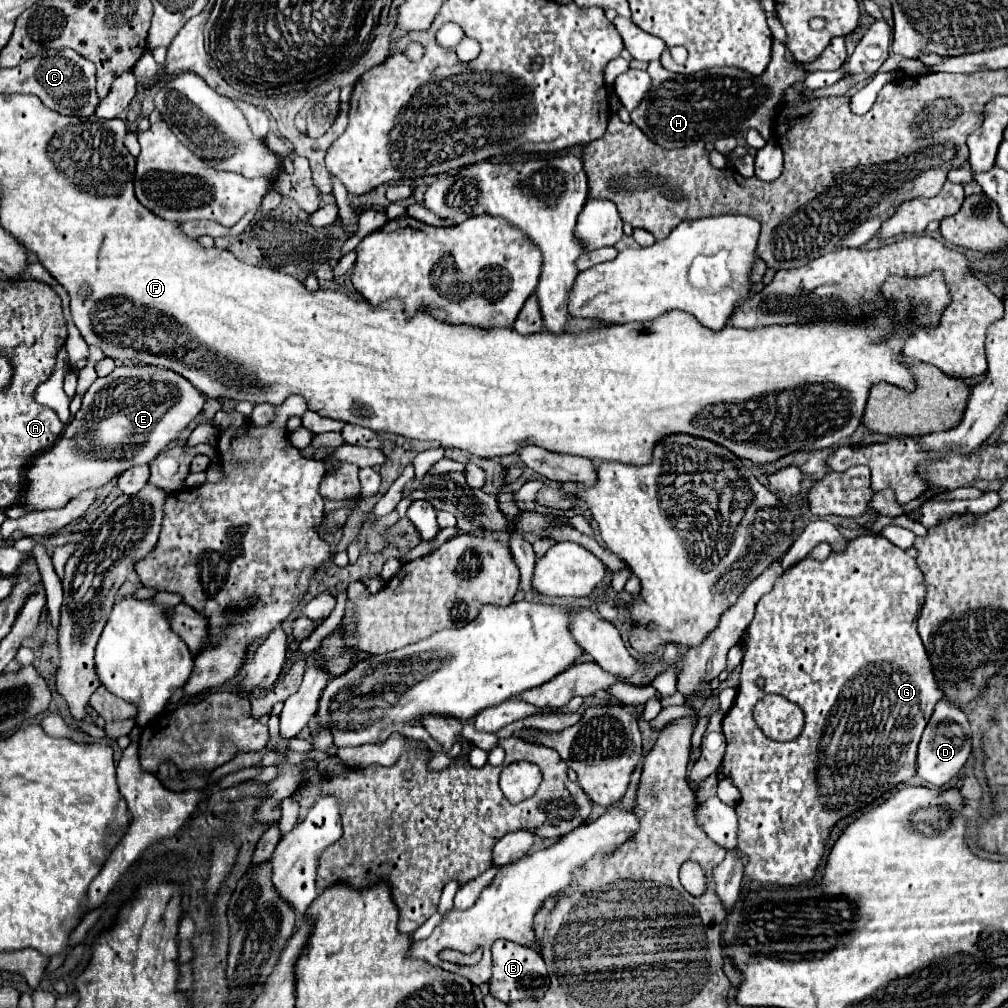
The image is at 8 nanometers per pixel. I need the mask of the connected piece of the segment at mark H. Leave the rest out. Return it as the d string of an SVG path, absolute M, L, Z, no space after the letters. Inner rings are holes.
M774 40L774 44L772 44L772 60L762 76L752 76L740 68L712 68L708 72L680 76L680 74L674 74L674 72L668 72L666 68L662 68L660 62L650 62L648 74L652 78L652 84L650 84L644 100L640 102L640 106L636 110L632 110L630 120L650 140L660 144L662 148L680 148L680 146L686 146L686 144L698 142L698 140L716 142L718 138L736 136L736 134L742 134L750 128L756 128L758 132L762 132L762 136L766 140L770 140L774 112L780 108L780 104L784 100L784 92L790 86L794 86L796 82L804 82L804 78L806 78L806 70L800 64L786 62L784 44L778 40Z

